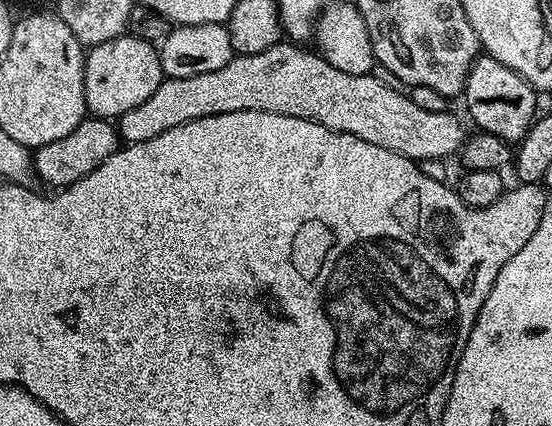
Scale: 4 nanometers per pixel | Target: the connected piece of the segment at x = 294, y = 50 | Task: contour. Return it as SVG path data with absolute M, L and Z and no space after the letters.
M281 42L270 46L270 50L262 50L262 54L233 55L222 70L210 70L210 74L194 74L194 78L164 79L142 102L142 106L134 106L134 110L126 110L126 114L118 117L118 131L124 144L150 142L158 134L166 130L174 130L174 126L182 126L186 122L194 122L198 118L210 118L214 114L230 114L258 110L286 114L290 118L306 118L318 122L335 132L354 134L354 138L362 138L362 142L374 142L374 146L382 146L382 150L394 150L394 154L402 154L417 162L424 160L444 160L461 151L466 144L464 124L451 111L431 112L414 106L411 95L400 88L386 86L374 74L359 76L338 70L324 57L315 51L306 52L305 47L292 42Z

